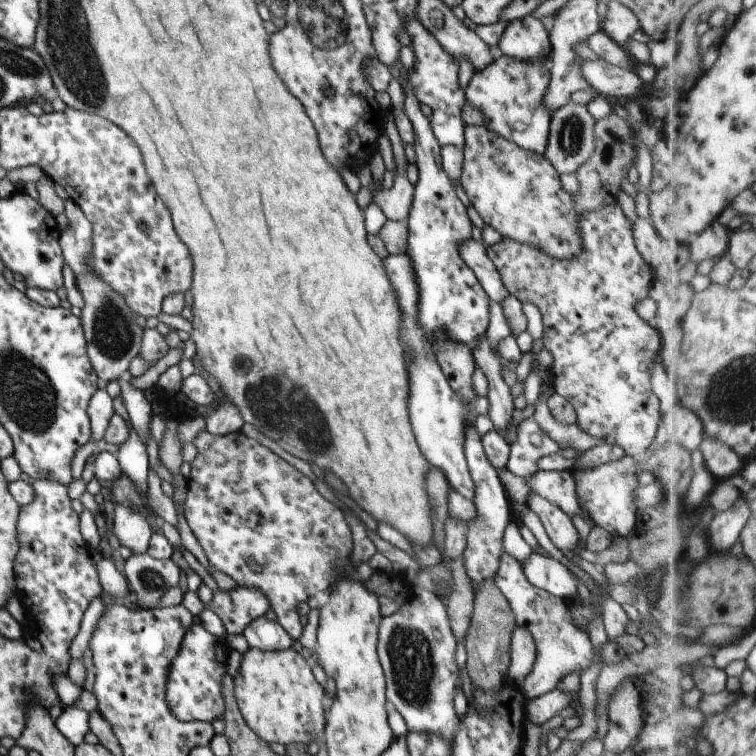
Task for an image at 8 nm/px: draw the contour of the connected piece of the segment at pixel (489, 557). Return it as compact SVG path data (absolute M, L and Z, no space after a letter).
M472 426L465 432L464 452L474 481L473 501L478 510L478 516L466 524L466 548L462 554L462 564L464 564L464 572L468 574L468 580L472 582L472 588L476 590L484 580L493 578L498 572L499 560L504 552L503 534L512 517L512 510L506 491L502 488L502 482L498 478L498 471L488 462L481 437Z

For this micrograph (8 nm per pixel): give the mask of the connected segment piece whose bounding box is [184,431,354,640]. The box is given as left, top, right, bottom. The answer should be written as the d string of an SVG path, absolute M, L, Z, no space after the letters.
M204 431L192 441L192 444L196 446L196 458L193 458L192 462L190 462L191 473L187 481L186 500L184 503L184 516L188 526L190 526L194 536L197 538L200 546L202 546L210 564L214 566L216 570L228 574L238 586L258 588L258 590L268 598L270 608L274 610L277 621L288 633L288 636L294 640L300 640L303 627L302 624L300 624L300 615L298 614L298 610L296 610L296 606L300 603L306 603L310 597L314 597L318 592L326 590L338 576L342 576L342 574L348 570L346 568L348 560L354 555L352 530L350 529L350 525L348 525L346 515L338 506L326 500L326 498L316 490L316 486L314 486L308 476L298 471L293 465L290 465L268 447L244 435L242 431L222 434L222 436L216 436L210 434L208 431Z

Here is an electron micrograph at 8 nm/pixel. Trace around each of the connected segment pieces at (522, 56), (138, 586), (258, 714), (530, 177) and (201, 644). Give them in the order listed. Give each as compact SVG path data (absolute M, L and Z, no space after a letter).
M526 15L505 25L498 48L500 54L516 60L544 62L551 54L552 45L540 19Z
M147 552L121 558L119 566L142 608L158 609L160 598L178 585L180 568L171 560L154 560Z
M250 647L243 654L240 668L233 679L235 699L246 724L267 743L278 742L285 746L288 744L309 745L323 736L326 724L324 707L329 700L329 691L325 684L319 682L319 677L312 674L310 668L312 666L308 666L306 659L293 648L266 651Z
M466 125L464 132L464 162L460 181L471 206L480 214L485 224L494 228L501 237L538 248L540 252L544 252L544 256L556 260L574 260L576 256L580 256L584 248L579 232L580 214L574 208L573 196L564 190L559 172L546 156L519 147L484 126Z
M197 620L186 632L179 650L168 672L168 684L166 684L168 708L176 716L176 720L185 723L194 721L212 723L217 718L223 719L222 678L226 674L230 652L227 639L211 634Z

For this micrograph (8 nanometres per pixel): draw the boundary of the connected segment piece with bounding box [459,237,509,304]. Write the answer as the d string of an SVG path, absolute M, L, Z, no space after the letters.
M471 237L460 244L459 251L462 260L468 265L468 268L472 269L490 300L500 304L504 298L508 298L508 290L504 288L500 272L488 256L487 246L484 243Z

